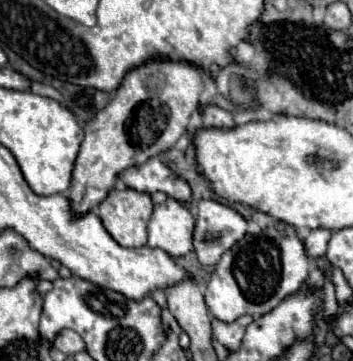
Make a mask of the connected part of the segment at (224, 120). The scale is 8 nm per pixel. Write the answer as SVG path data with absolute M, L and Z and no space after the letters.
M206 106L204 110L204 128L222 128L222 130L228 130L228 128L234 128L234 118L230 112L218 108L218 106Z

